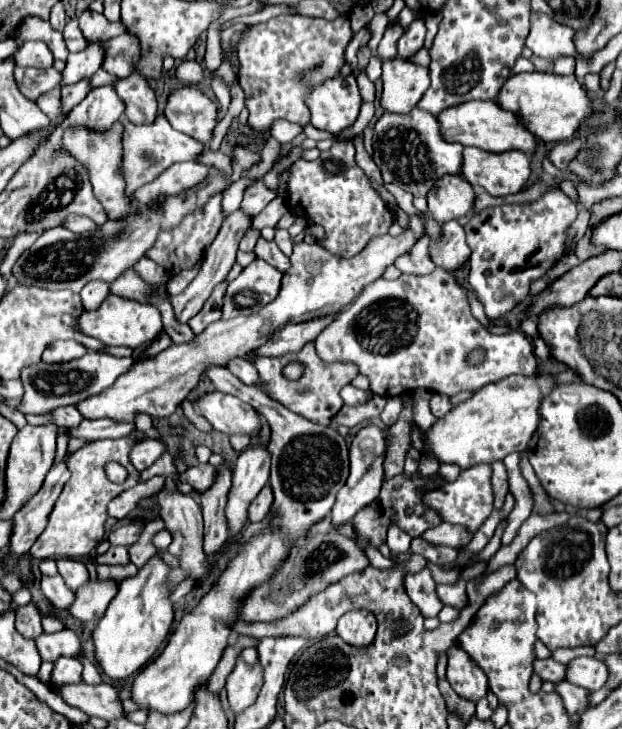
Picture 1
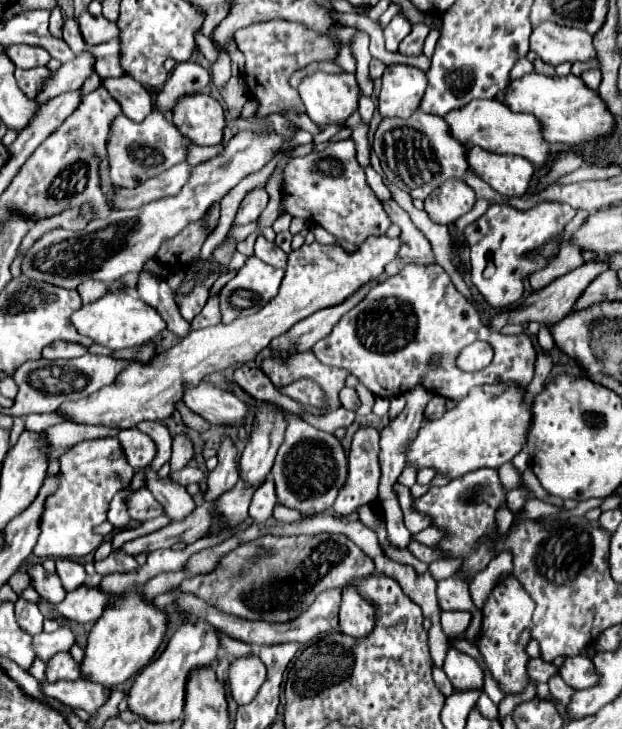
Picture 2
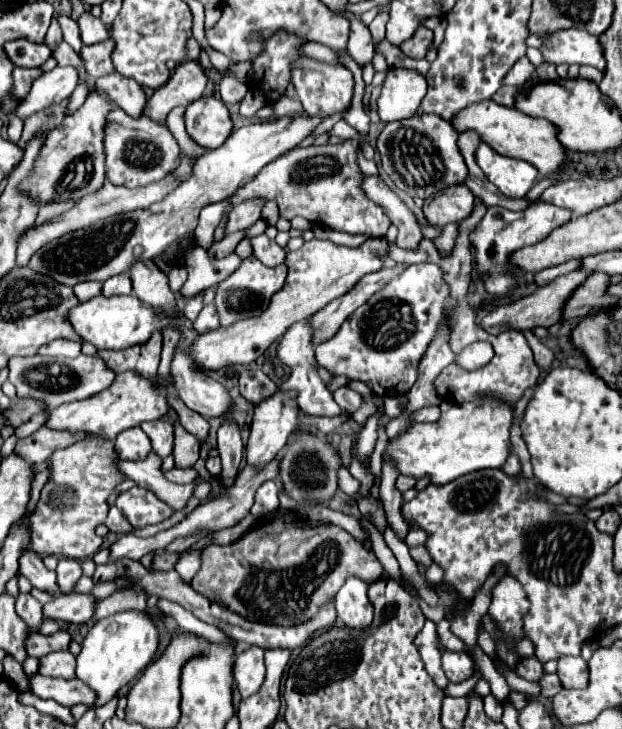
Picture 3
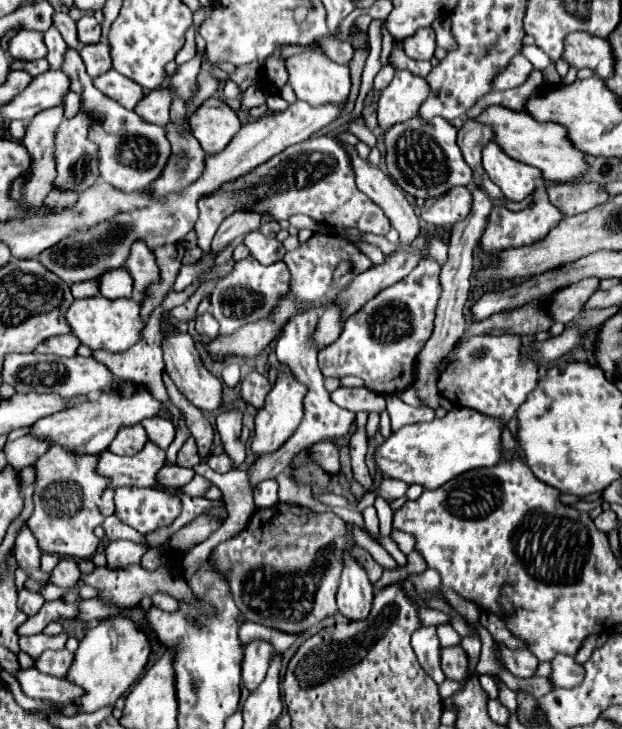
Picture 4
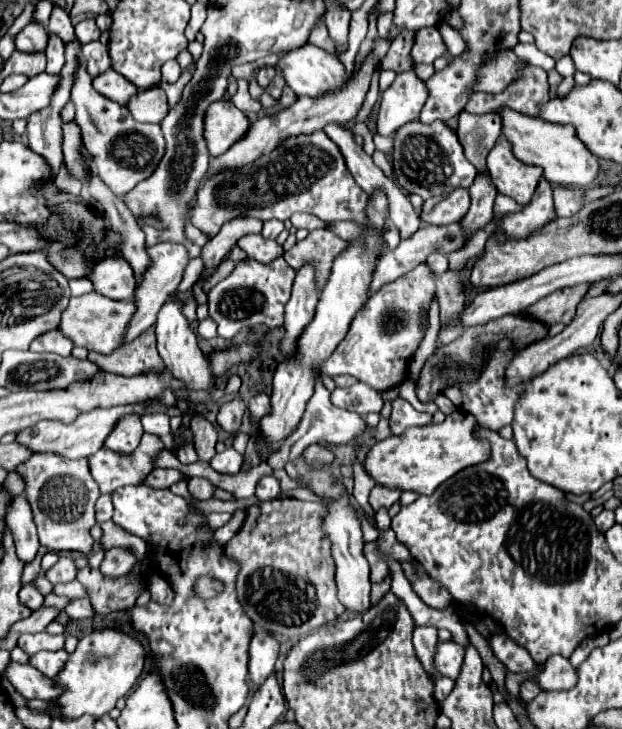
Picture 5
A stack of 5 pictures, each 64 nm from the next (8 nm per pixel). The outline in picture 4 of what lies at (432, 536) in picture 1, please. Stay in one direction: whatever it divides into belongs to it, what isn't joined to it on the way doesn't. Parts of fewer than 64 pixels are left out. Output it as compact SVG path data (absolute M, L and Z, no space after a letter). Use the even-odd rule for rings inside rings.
M392 530L390 538L398 544L400 552L404 552L404 554L410 554L410 552L414 550L414 542L412 542L414 538L412 538L410 534L404 534L404 532L400 532L400 530Z

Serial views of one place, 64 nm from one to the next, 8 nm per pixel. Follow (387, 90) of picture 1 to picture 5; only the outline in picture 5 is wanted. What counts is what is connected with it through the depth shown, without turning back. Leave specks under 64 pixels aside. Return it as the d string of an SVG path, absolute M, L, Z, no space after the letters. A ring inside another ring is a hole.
M412 70L400 72L388 90L382 92L376 134L392 136L400 126L418 120L420 108L424 106L420 98L428 98L426 84Z

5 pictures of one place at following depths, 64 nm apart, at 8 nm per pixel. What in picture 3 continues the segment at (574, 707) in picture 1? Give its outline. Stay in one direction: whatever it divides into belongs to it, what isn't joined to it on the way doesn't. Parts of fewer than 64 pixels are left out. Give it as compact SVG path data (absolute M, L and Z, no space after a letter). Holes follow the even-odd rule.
M544 674L538 684L540 684L540 694L544 698L552 698L560 692L560 680L556 674Z

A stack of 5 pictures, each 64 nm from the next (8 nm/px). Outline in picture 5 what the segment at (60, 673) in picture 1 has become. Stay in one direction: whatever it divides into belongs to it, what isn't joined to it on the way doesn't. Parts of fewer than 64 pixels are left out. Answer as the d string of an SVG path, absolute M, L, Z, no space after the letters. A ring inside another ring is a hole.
M64 648L56 650L56 652L38 652L36 656L30 656L30 664L48 678L56 676L56 672L60 672L60 668L64 668L66 660L68 660L68 652Z

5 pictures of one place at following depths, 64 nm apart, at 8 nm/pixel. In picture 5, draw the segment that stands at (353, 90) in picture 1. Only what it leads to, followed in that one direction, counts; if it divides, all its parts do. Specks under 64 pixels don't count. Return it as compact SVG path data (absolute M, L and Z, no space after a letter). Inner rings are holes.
M304 44L286 52L278 64L286 84L298 96L322 96L346 80L344 66L338 58L314 44Z

